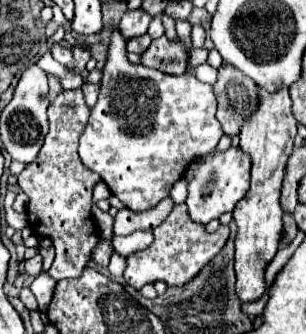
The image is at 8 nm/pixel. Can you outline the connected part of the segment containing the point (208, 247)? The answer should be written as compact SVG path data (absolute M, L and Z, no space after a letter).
M175 204L171 214L155 228L153 238L155 240L149 248L127 256L127 268L125 268L123 278L135 290L139 290L143 284L149 284L155 280L165 282L169 288L185 286L189 280L193 280L201 272L203 266L209 264L211 258L215 258L223 250L223 246L229 238L229 226L219 226L217 232L209 234L205 230L205 224L191 220L185 204Z

